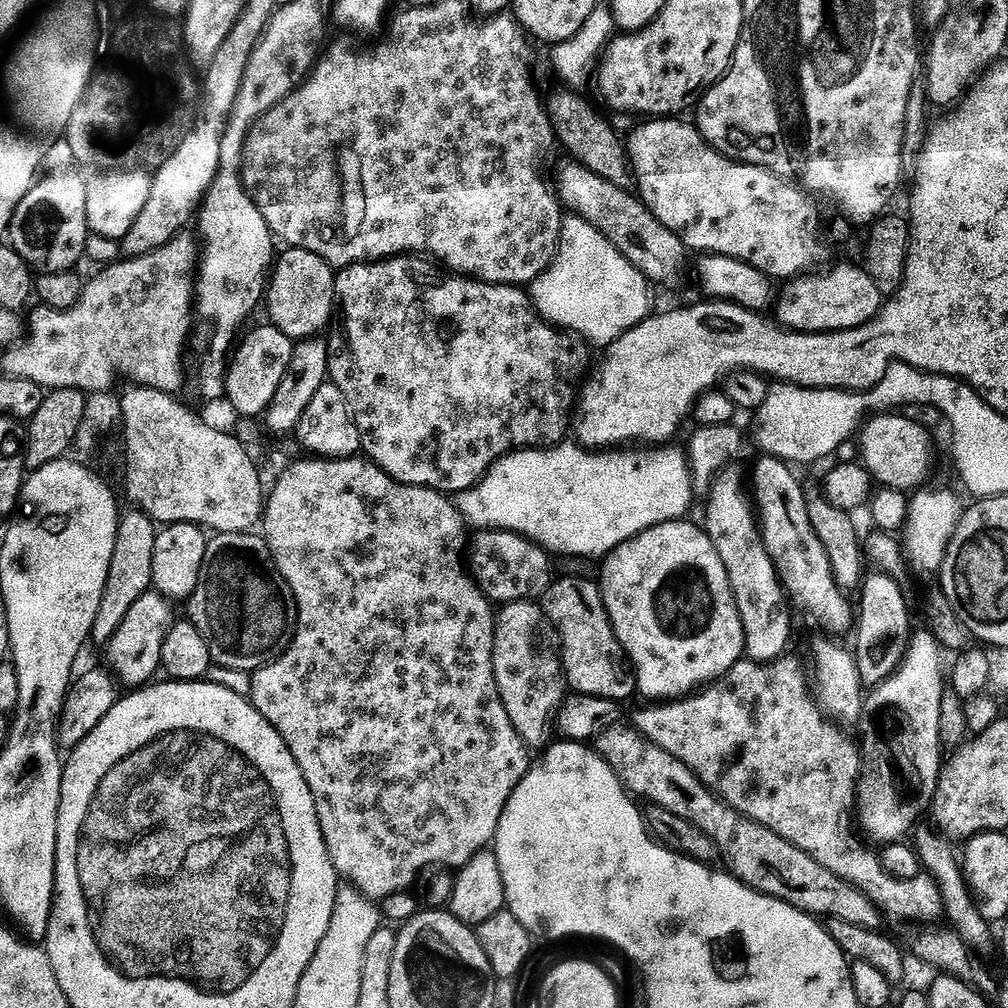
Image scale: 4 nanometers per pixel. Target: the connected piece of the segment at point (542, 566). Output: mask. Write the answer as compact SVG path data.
M480 530L472 540L472 553L468 556L470 575L479 590L493 605L516 604L520 600L539 601L553 583L552 568L548 565L549 553L540 545L516 532Z

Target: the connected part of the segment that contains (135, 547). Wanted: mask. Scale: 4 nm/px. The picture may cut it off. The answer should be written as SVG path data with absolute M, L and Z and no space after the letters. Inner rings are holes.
M125 511L120 517L108 586L102 596L102 606L98 608L98 618L92 627L91 639L97 640L100 646L107 645L118 626L122 626L122 618L130 614L134 602L138 602L138 598L142 598L142 594L146 594L152 588L157 531L156 521L145 512Z

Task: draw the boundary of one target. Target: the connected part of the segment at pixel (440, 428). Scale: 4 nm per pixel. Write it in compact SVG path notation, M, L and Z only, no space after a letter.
M405 254L367 264L351 264L349 268L339 269L336 272L336 295L339 307L344 307L344 321L340 324L340 332L344 335L344 349L341 350L340 356L333 355L329 362L328 374L331 383L336 384L338 390L342 390L342 394L346 394L346 402L352 409L352 417L360 431L362 448L367 459L400 484L435 488L437 492L445 494L459 494L478 484L492 465L497 464L509 452L532 450L537 446L555 446L567 437L564 436L567 432L569 435L570 425L574 420L574 409L578 403L578 393L589 371L589 349L585 341L579 338L569 339L563 331L541 319L532 307L531 295L523 287L487 284L484 280L445 270L431 259L421 258L416 254Z

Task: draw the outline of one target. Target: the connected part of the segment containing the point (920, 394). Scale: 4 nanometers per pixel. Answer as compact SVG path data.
M893 362L879 384L865 393L773 383L766 394L766 402L754 412L756 444L764 456L774 456L789 465L812 464L827 456L835 457L839 449L857 435L869 414L888 414L903 409L904 400L936 400L935 411L948 419L952 444L961 453L968 449L968 436L996 436L996 432L984 432L984 428L1004 428L1004 424L1000 424L1002 413L991 408L972 385L953 376L938 376L909 364Z

